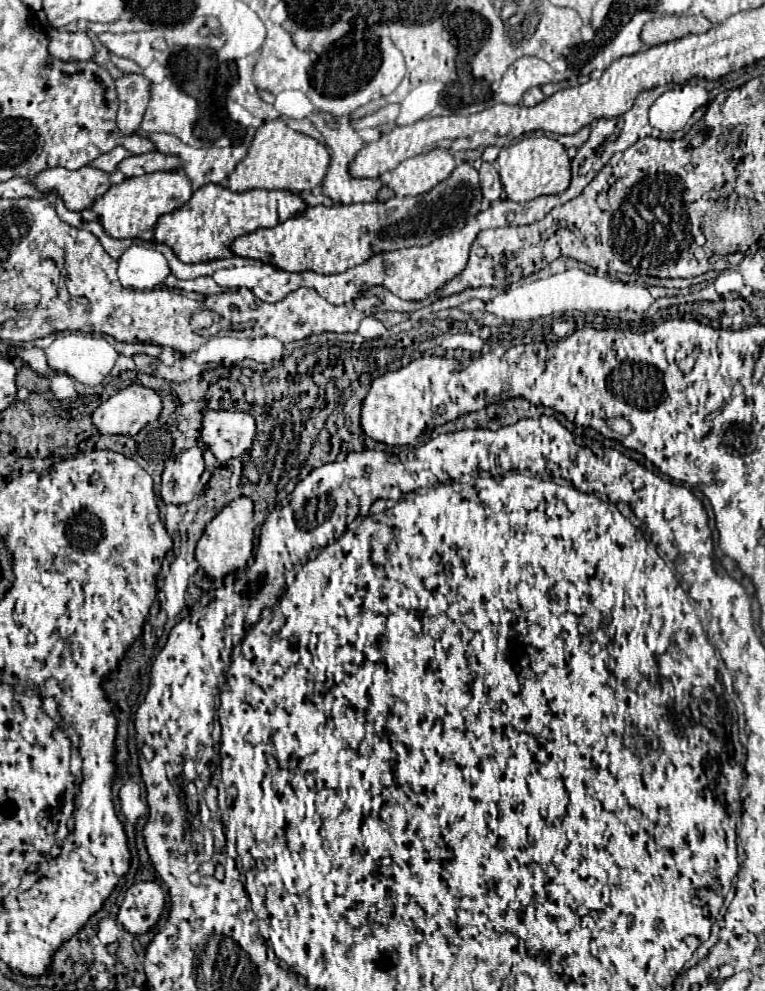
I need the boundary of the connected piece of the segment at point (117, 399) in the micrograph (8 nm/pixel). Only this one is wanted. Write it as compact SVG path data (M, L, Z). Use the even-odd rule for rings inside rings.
M132 384L102 402L92 414L92 424L100 434L134 436L148 422L156 420L160 410L162 400L154 390Z

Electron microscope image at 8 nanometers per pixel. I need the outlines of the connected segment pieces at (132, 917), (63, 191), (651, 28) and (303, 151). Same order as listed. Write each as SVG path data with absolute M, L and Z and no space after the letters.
M138 882L126 890L118 922L130 934L148 932L162 916L164 892L156 882Z
M82 166L74 172L66 168L50 168L46 172L40 172L34 178L34 184L42 192L56 192L66 202L66 208L76 212L90 208L94 200L106 194L112 186L108 172L92 166Z
M660 16L644 24L640 40L644 46L650 48L684 38L688 34L702 34L710 28L712 24L704 16Z
M282 120L264 122L248 148L246 158L228 176L228 188L232 192L246 192L254 188L264 190L292 190L308 192L322 184L330 166L330 154L316 138L288 128Z

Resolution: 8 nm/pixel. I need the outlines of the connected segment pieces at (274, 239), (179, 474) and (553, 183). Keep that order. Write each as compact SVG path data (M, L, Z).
M460 164L454 172L420 196L390 198L386 202L314 206L276 228L260 228L240 236L232 244L236 256L262 260L288 272L314 270L318 274L338 274L366 262L378 252L394 252L410 246L426 246L442 234L460 230L480 212L482 190L478 172L470 164Z
M190 448L166 464L162 472L160 496L166 504L186 504L196 494L196 484L204 472L200 448Z
M524 138L500 150L496 160L504 192L514 202L528 202L546 194L562 194L570 186L570 158L566 148L552 138Z

